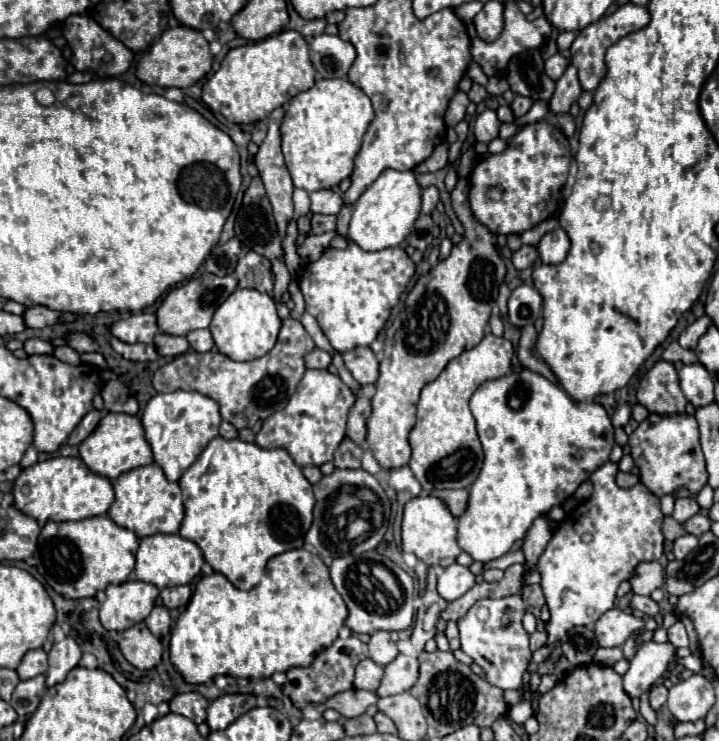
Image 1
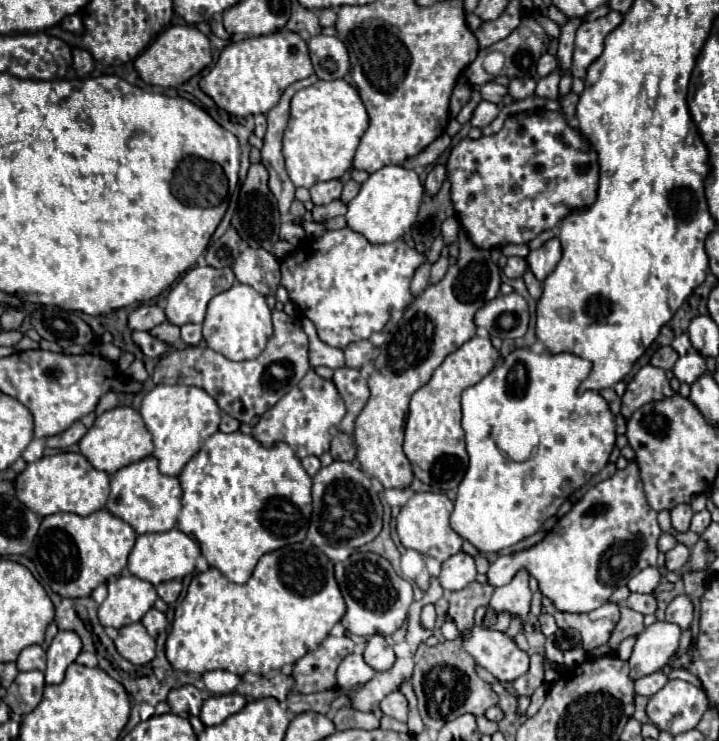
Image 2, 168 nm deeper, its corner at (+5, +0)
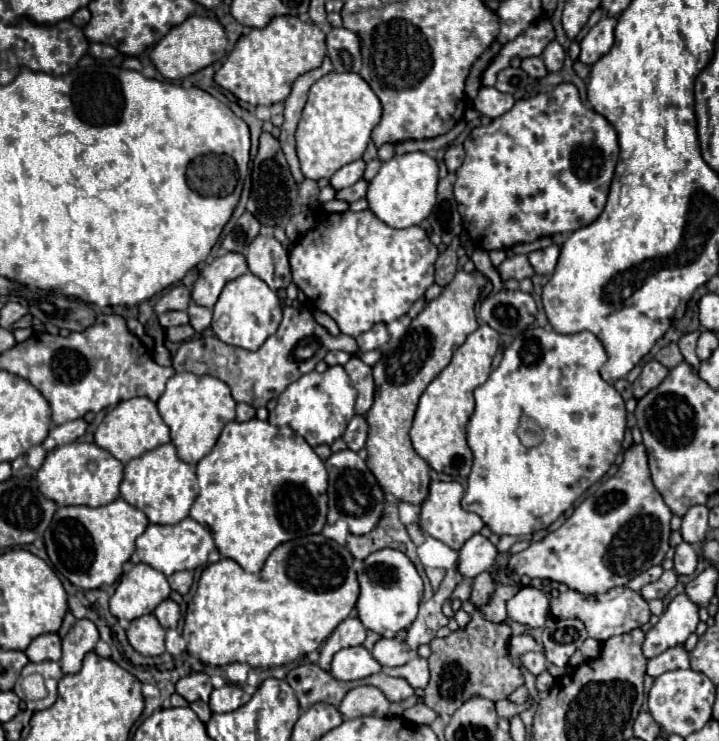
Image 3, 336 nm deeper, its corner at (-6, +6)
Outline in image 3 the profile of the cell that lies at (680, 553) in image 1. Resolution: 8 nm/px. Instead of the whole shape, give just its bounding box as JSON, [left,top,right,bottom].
[674,543,698,575]

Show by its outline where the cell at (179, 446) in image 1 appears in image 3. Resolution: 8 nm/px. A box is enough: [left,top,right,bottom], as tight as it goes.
[158,373,236,465]

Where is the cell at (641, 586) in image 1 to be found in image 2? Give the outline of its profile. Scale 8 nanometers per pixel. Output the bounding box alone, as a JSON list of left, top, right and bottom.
[629,567,661,593]

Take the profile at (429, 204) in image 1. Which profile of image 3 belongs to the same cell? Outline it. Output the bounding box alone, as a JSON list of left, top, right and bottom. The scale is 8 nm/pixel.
[444,145,466,171]

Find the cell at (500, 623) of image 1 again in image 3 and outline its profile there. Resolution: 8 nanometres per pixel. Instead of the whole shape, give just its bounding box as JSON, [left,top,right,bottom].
[520,653,546,675]

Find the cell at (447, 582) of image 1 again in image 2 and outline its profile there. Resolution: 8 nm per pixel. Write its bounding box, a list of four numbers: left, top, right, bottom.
[439,553,477,591]

